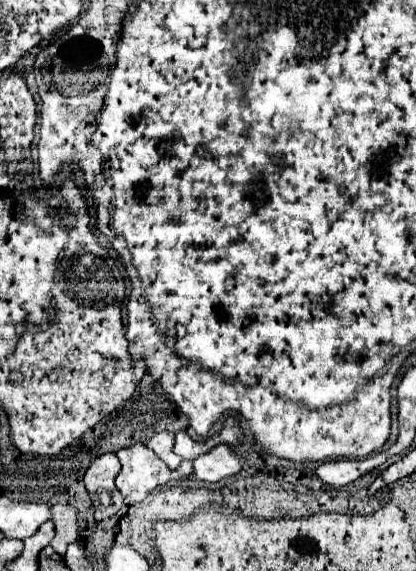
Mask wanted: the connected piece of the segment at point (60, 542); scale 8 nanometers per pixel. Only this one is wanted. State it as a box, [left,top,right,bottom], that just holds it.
[52,506,80,554]

